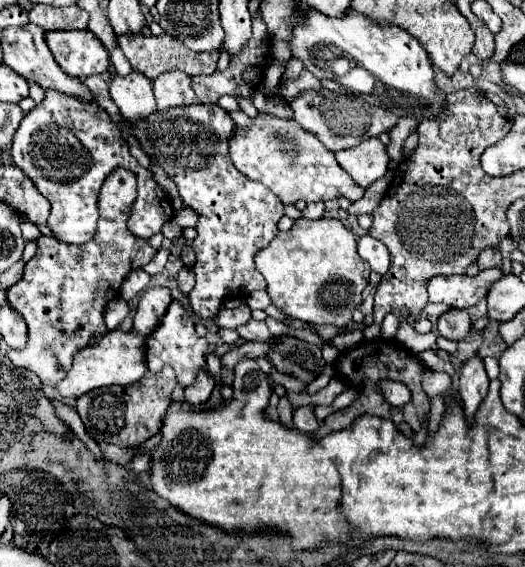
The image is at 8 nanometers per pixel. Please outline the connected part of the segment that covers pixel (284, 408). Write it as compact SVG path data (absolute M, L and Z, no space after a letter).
M280 398L280 404L278 404L278 420L286 424L286 428L294 428L294 422L292 422L292 408L288 404L286 398Z

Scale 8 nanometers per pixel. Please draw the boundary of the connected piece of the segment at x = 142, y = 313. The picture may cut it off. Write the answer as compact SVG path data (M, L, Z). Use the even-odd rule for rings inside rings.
M164 286L148 288L140 298L132 332L138 336L148 336L160 324L170 302L172 302L172 298L170 298L168 288L164 288Z

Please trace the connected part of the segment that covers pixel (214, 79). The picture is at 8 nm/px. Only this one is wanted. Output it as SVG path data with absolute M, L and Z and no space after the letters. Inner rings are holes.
M256 14L252 18L252 38L244 44L240 54L232 56L232 60L230 60L230 64L224 72L214 72L210 76L192 76L192 88L196 92L198 102L216 102L224 94L248 98L260 86L270 60L272 60L272 56L270 56L270 36L266 32L262 16Z

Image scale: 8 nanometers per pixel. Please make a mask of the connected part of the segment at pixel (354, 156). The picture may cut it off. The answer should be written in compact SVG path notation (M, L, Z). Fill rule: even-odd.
M368 138L356 148L336 152L336 160L362 188L368 188L372 182L382 178L390 162L384 144L378 138Z

